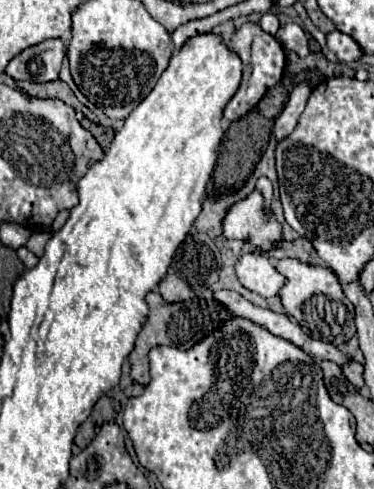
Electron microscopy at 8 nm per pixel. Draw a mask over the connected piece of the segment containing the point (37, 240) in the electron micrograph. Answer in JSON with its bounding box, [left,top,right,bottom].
[27,233,51,257]

